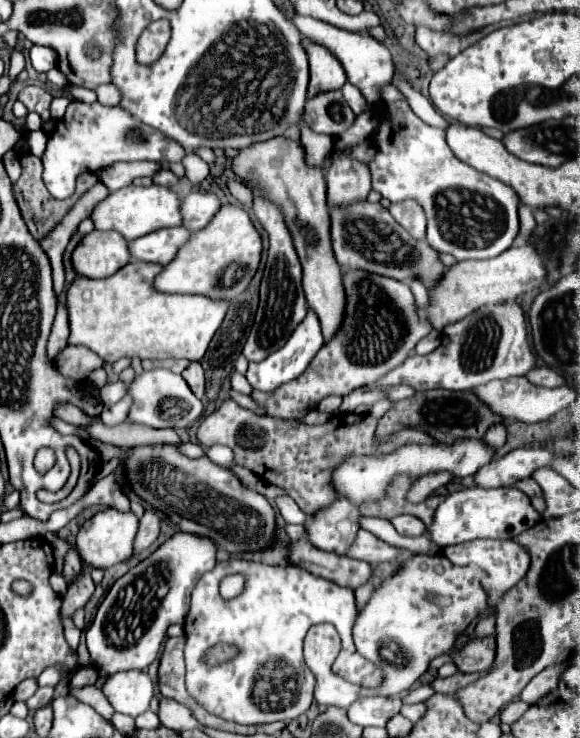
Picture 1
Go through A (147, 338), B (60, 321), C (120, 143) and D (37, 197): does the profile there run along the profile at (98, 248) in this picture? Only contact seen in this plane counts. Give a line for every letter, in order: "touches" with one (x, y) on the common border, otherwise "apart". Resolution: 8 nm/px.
A: touches (108, 275)
B: apart
C: apart
D: apart

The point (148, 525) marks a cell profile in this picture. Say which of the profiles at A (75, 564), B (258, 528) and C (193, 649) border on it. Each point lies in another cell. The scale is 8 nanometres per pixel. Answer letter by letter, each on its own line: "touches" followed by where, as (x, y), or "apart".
A: apart
B: touches (155, 508)
C: apart

